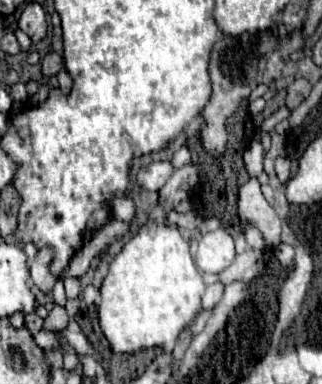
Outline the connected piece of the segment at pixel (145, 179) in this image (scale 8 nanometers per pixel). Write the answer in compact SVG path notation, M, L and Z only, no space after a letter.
M152 162L138 172L138 182L146 190L160 190L172 174L174 174L174 166L170 162Z

